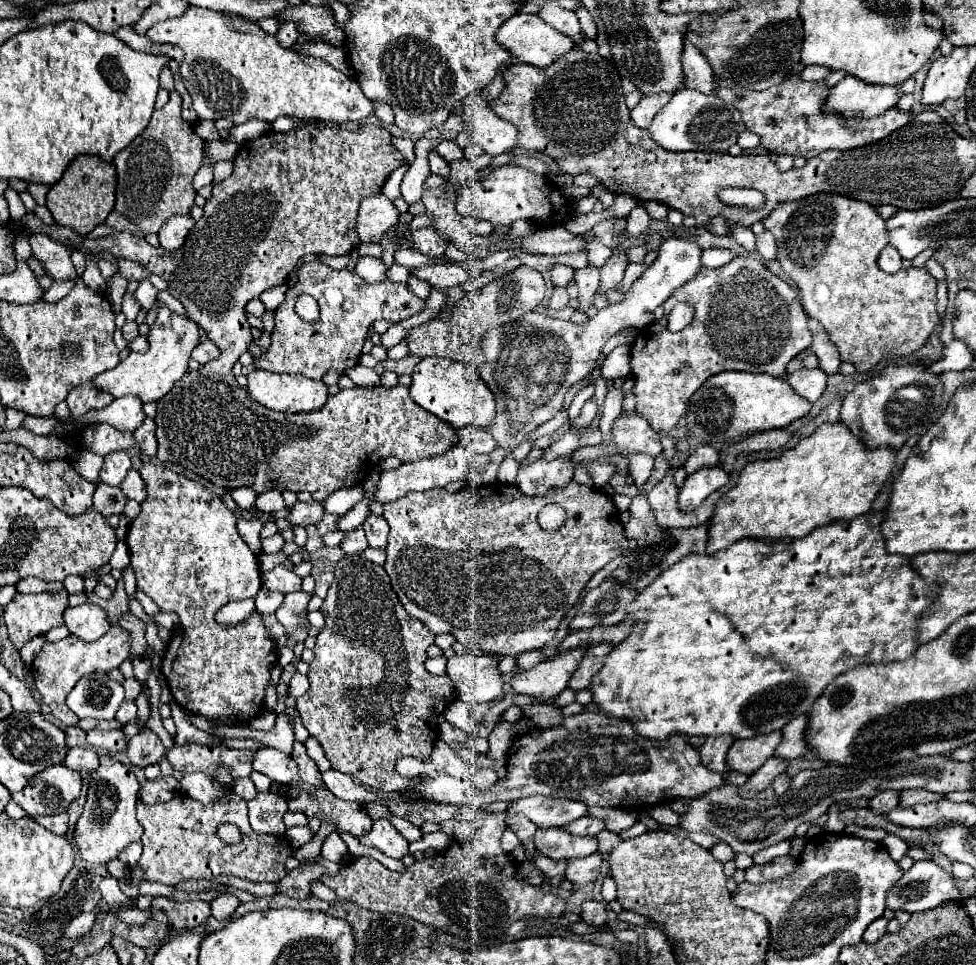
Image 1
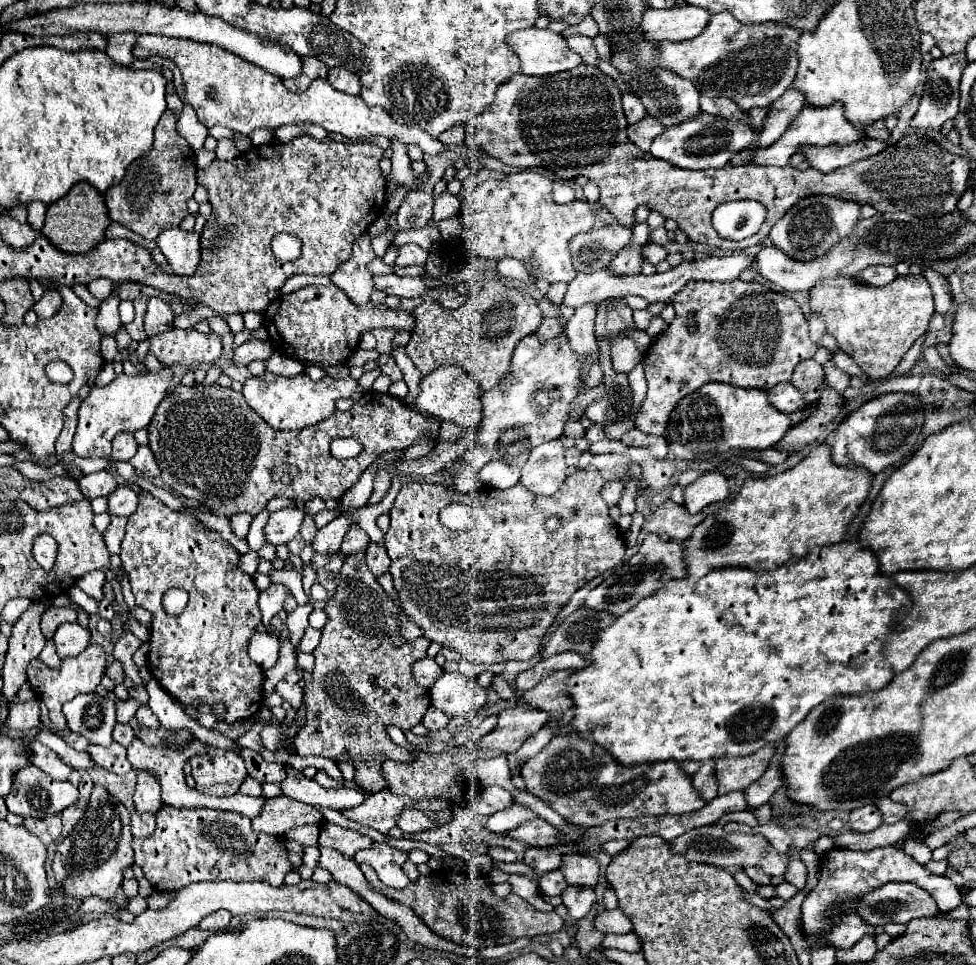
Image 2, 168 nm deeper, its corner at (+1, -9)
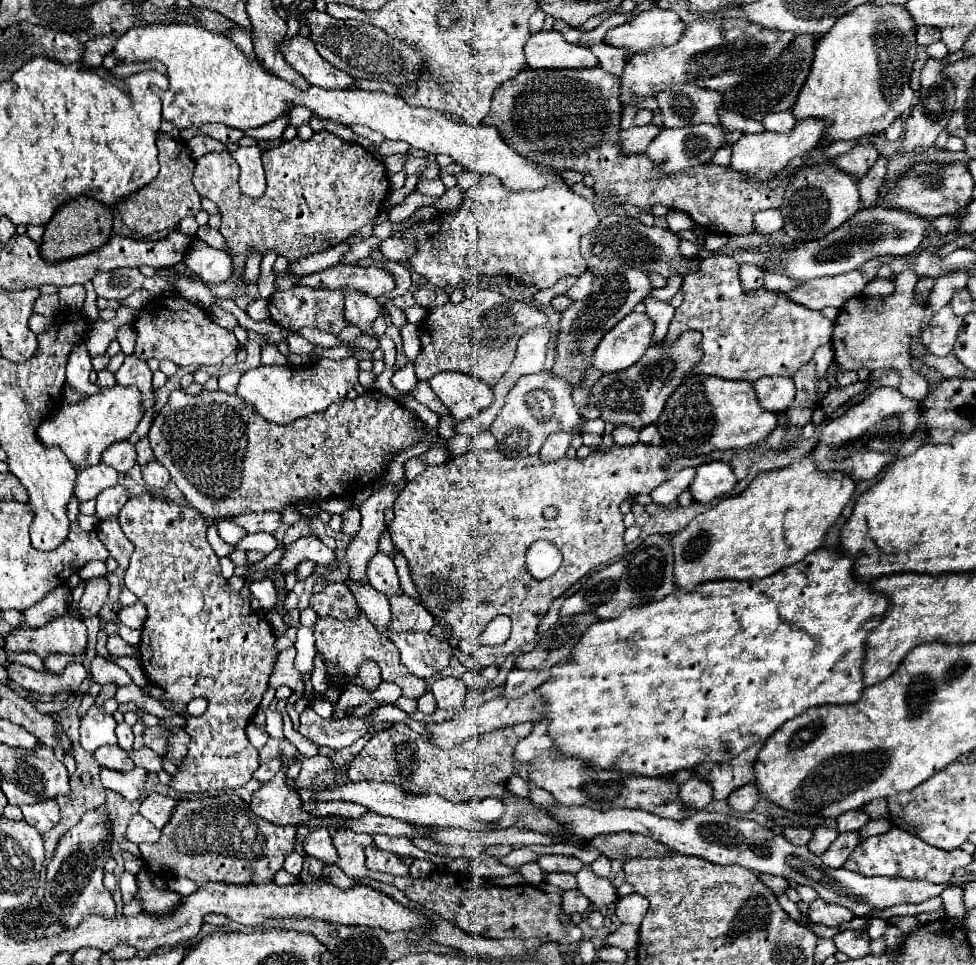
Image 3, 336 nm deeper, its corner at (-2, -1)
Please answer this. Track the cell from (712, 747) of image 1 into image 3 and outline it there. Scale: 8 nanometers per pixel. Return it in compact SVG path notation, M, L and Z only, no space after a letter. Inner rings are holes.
M691 777L687 783L681 785L679 789L679 799L689 807L689 809L705 809L711 799L713 799L713 793L711 793L711 785L701 781L699 777Z

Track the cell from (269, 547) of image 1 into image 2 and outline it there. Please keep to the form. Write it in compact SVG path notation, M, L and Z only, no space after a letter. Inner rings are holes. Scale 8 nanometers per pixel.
M250 551L250 553L246 553L246 555L242 555L240 557L240 569L244 571L244 573L248 573L248 575L254 575L256 573L256 569L258 569L258 551Z

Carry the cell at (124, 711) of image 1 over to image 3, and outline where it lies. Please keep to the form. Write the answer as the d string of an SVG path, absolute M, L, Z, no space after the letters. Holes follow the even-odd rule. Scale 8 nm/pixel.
M119 723L117 729L115 729L115 733L117 733L117 739L119 739L117 745L123 751L131 751L131 745L133 745L133 731L131 731L131 727L127 723Z

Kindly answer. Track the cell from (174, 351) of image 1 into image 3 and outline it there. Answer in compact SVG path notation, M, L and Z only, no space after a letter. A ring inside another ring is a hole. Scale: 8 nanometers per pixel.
M115 385L111 389L103 389L97 395L87 397L77 405L63 405L57 413L51 413L47 421L43 421L37 429L37 439L47 447L59 447L69 463L75 469L97 465L101 453L117 443L125 441L137 427L143 417L141 409L141 393L135 387L121 387Z

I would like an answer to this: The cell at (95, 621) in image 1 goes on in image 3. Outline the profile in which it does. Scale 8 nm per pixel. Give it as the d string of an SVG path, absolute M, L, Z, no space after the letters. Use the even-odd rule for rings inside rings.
M69 613L63 617L47 623L39 629L15 629L3 635L3 651L9 653L35 653L45 659L51 653L67 653L67 655L81 655L87 645L87 631L85 623L77 621Z

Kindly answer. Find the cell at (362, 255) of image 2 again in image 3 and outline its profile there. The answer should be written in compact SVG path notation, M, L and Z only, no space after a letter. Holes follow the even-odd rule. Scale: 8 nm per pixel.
M347 289L347 293L345 293L345 317L347 317L349 325L357 325L361 329L361 333L367 337L375 337L373 321L379 313L381 313L381 307L373 297Z

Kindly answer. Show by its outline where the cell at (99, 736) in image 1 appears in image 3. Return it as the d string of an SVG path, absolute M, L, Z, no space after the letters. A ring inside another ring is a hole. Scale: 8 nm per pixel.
M107 745L107 747L99 747L95 753L93 753L95 761L101 765L101 767L107 767L107 769L115 769L115 771L131 771L135 765L133 761L129 759L129 755L117 747L117 745Z

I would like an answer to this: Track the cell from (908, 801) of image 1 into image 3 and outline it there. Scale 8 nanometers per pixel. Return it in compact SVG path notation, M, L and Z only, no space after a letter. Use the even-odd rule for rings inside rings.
M885 799L867 803L863 807L863 811L869 815L869 819L887 819L889 817L889 809L887 809L887 801Z

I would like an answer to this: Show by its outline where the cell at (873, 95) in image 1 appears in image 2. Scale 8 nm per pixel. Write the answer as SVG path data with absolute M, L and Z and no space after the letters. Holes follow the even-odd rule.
M840 101L828 105L828 107L810 107L806 105L798 117L790 123L790 127L786 129L786 133L770 147L766 149L758 149L752 157L752 163L758 165L774 165L774 167L784 167L788 163L788 159L800 151L800 147L804 145L816 145L816 147L824 147L824 145L848 145L854 143L858 139L864 137L862 129L856 129L846 117L844 117L844 105L840 105Z

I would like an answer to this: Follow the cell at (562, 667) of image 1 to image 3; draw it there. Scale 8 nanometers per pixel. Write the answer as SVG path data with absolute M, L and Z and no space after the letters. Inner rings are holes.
M393 723L375 733L359 755L353 757L347 771L351 781L385 781L401 785L405 793L435 793L449 801L469 801L483 797L501 797L507 777L513 773L515 745L527 737L533 723L519 723L509 729L497 729L471 737L453 749L437 749L423 735L403 723Z

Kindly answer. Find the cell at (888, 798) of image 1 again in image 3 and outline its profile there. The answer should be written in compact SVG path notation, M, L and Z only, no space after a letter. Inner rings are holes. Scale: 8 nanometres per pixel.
M857 809L857 811L847 811L847 813L843 813L839 819L837 819L837 831L839 833L849 833L849 831L857 831L857 829L861 829L865 823L869 821L869 817L861 811L861 809Z

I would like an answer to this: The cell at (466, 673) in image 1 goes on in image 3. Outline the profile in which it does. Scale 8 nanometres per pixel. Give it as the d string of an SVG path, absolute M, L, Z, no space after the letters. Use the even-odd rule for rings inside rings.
M439 677L431 683L431 693L439 709L459 711L465 703L467 687L457 677Z

